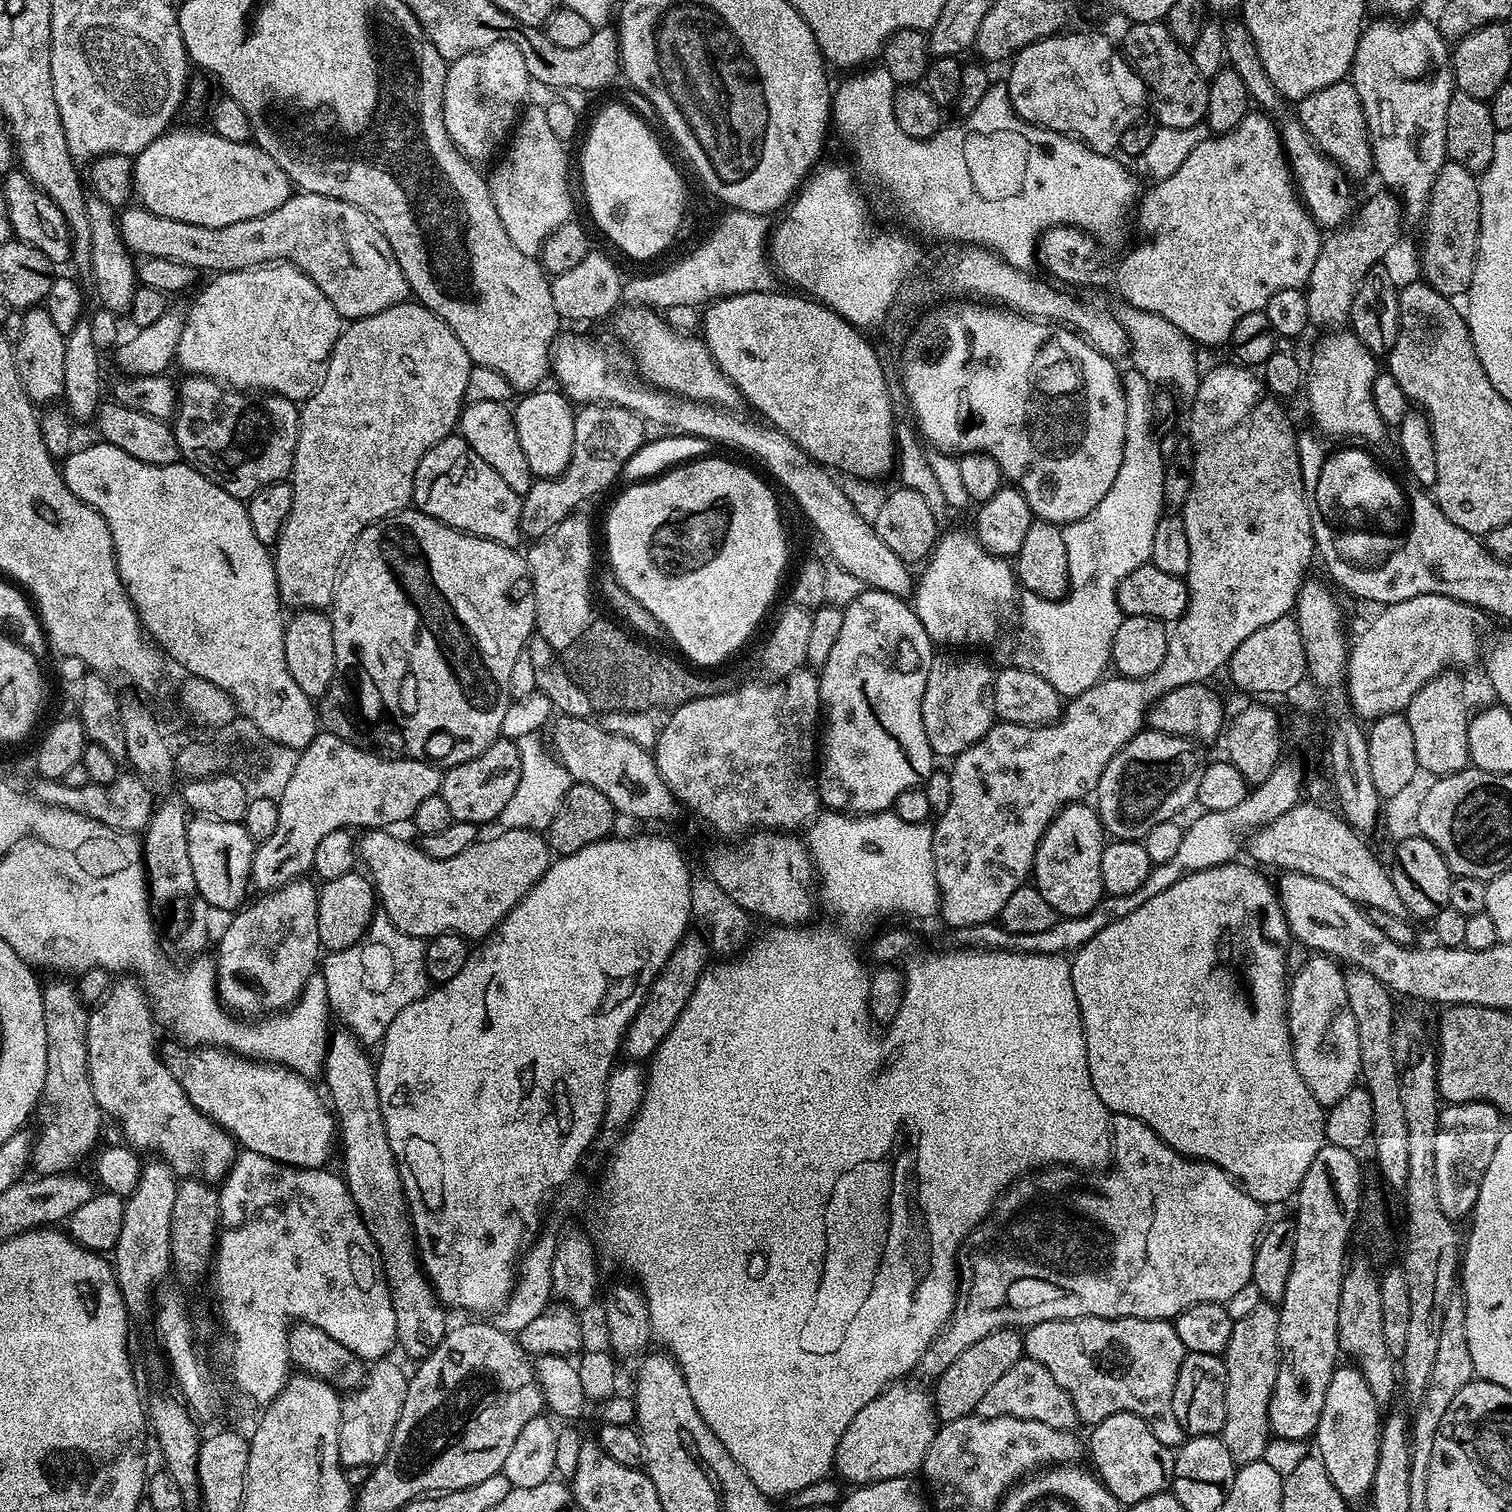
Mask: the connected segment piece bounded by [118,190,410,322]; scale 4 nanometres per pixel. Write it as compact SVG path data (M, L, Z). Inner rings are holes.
M300 190L282 202L278 210L270 210L270 214L221 228L194 226L162 218L143 206L132 207L119 213L119 236L124 248L140 258L170 258L197 270L205 268L208 274L290 262L309 276L348 322L405 303L410 296L402 266L398 266L394 250L390 250L390 242L386 242L380 227L358 206L345 200Z

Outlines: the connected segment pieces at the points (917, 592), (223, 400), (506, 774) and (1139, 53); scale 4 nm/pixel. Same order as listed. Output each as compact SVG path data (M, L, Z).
M971 531L948 532L937 539L936 547L923 568L924 573L914 584L914 607L933 645L949 644L947 647L952 650L980 650L976 648L994 643L1003 634L1004 623L1016 608L1018 589L1013 565L1005 557L988 552Z
M188 374L178 384L174 431L180 455L222 490L248 501L258 490L292 475L300 408L275 394L233 390L210 376Z
M515 739L495 740L482 754L470 758L461 764L455 764L443 773L439 796L446 802L455 822L470 822L483 826L499 821L506 802L514 797L519 779L522 778L522 763Z
M1129 23L1127 27L1122 51L1142 84L1148 87L1159 123L1165 128L1185 128L1201 123L1206 114L1208 80L1198 74L1198 66L1194 66L1191 51L1175 40L1167 23Z

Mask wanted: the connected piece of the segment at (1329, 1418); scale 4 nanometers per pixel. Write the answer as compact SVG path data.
M1356 1366L1337 1367L1326 1390L1326 1402L1322 1406L1314 1441L1315 1451L1326 1466L1330 1482L1338 1486L1338 1494L1342 1494L1346 1501L1355 1502L1363 1496L1365 1499L1372 1491L1374 1466L1378 1466L1381 1423L1381 1405L1377 1404L1374 1394L1370 1394L1370 1386L1366 1384L1363 1373Z

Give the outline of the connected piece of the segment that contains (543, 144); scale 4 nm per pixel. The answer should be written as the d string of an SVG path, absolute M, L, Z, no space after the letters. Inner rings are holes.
M525 107L510 143L495 161L496 169L493 170L492 176L487 177L498 218L502 218L502 226L506 226L506 234L510 234L510 242L514 242L514 246L518 246L518 250L522 250L522 254L527 256L539 257L548 236L573 219L572 192L568 189L568 152L564 148L567 148L565 141L554 138L554 133L550 130L544 107Z

